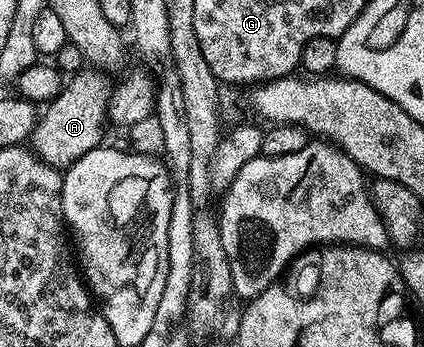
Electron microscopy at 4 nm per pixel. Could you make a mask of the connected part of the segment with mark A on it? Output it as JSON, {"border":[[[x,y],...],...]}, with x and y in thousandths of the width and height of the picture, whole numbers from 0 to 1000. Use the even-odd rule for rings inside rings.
{"border":[[[215,193],[177,210],[142,259],[137,280],[125,282],[90,329],[68,418],[83,450],[111,476],[149,493],[182,458],[191,458],[191,447],[236,427],[243,357],[255,357],[257,349],[255,305],[262,300],[267,259],[267,233],[243,210],[250,207]]]}

